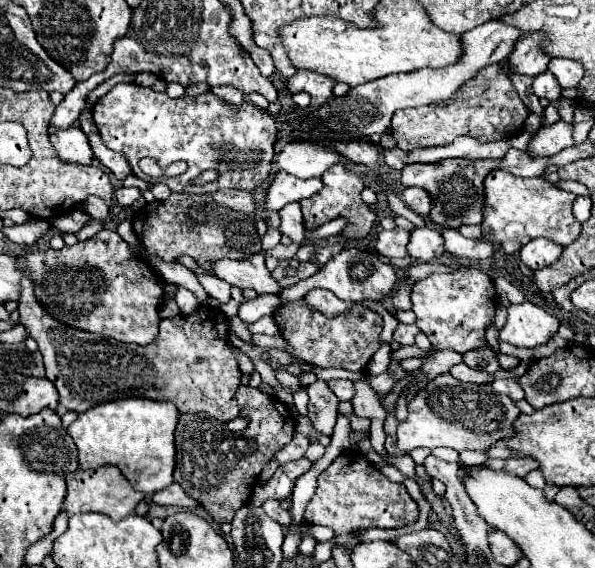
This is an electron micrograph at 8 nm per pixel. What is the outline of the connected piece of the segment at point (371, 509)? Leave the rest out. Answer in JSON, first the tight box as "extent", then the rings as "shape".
{"extent":[304,450,418,534],"shape":[[[358,450],[338,456],[318,476],[316,494],[306,506],[304,520],[308,524],[322,524],[336,534],[348,534],[356,528],[402,528],[418,518],[418,506],[404,484],[394,484],[366,460]]]}

